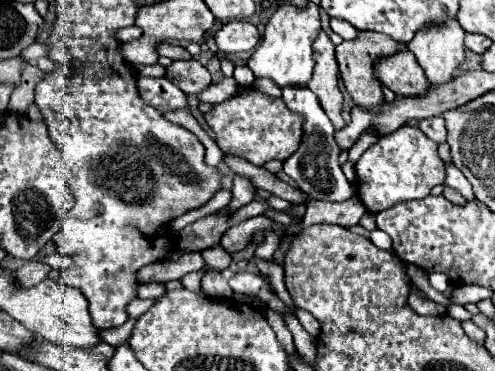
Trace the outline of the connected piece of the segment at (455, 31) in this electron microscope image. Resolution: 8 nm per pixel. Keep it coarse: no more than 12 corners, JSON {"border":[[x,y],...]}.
{"border":[[456,20],[424,28],[408,50],[432,86],[466,60]]}

